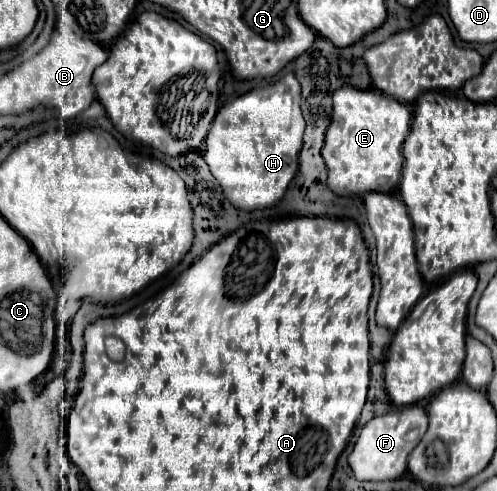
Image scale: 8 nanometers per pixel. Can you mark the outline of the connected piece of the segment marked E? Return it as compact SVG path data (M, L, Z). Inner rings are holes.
M344 86L334 92L332 122L326 132L322 158L328 166L328 186L338 196L362 196L366 192L392 192L400 182L400 168L404 164L402 144L410 132L410 110L406 104L400 104L394 98L378 94L378 90L354 90Z

